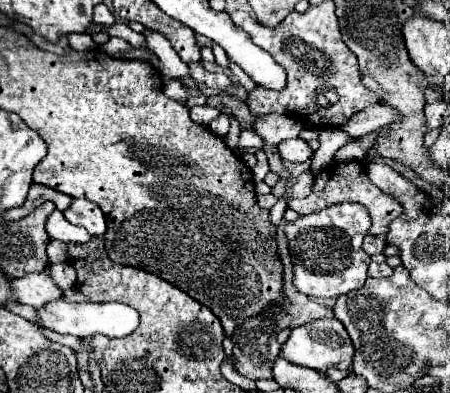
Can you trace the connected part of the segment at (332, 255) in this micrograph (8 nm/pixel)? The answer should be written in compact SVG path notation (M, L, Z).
M353 202L331 206L287 222L285 236L289 240L295 288L311 298L337 298L351 290L359 290L365 284L371 262L361 248L369 226L371 218L367 210Z

